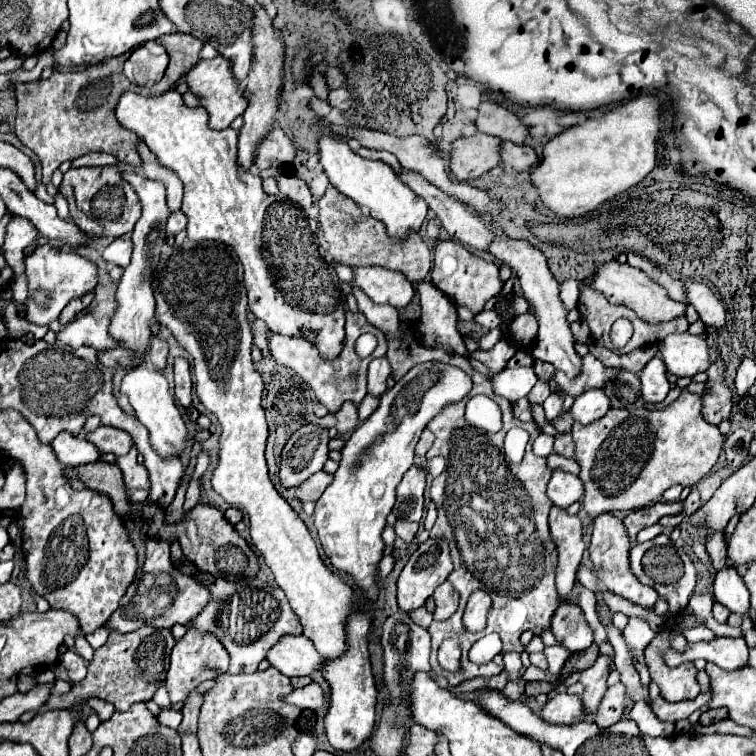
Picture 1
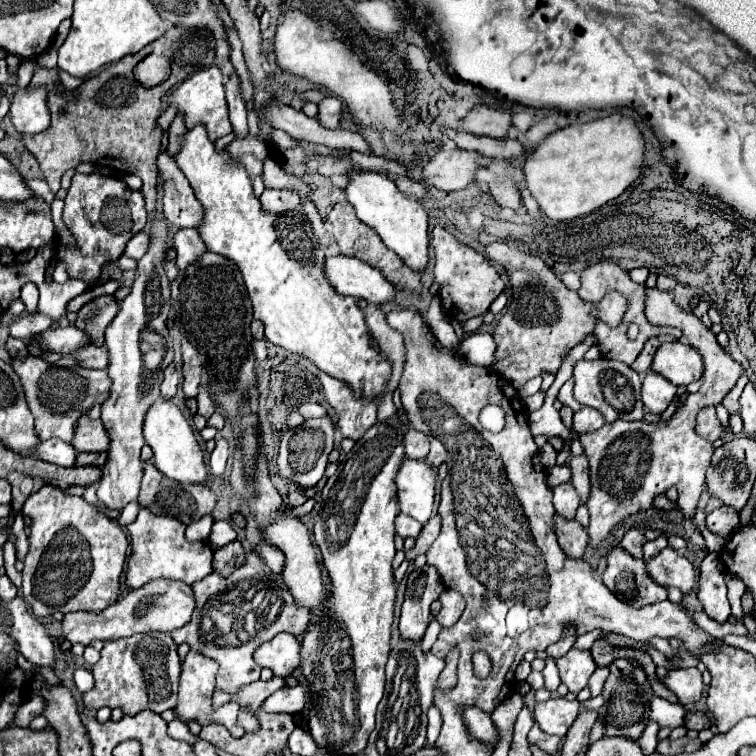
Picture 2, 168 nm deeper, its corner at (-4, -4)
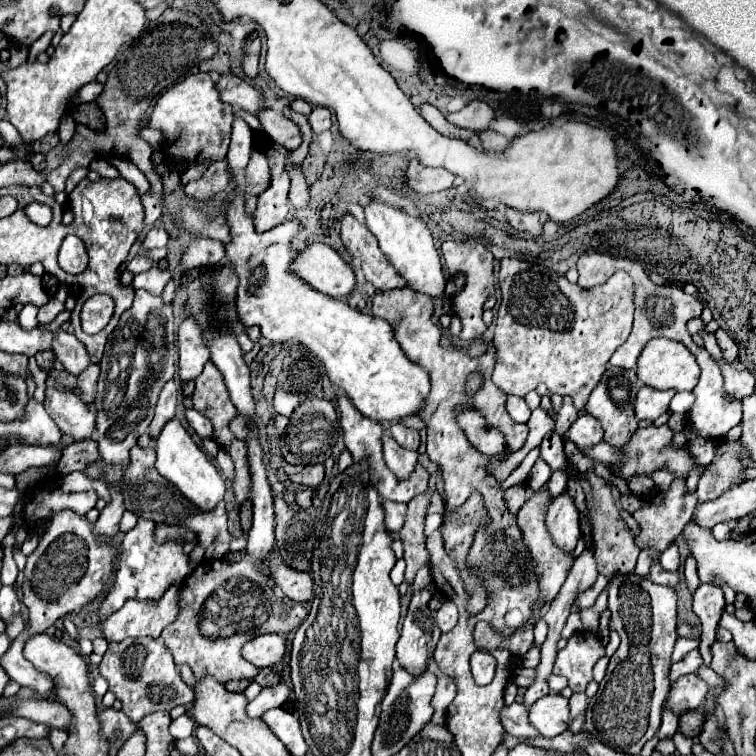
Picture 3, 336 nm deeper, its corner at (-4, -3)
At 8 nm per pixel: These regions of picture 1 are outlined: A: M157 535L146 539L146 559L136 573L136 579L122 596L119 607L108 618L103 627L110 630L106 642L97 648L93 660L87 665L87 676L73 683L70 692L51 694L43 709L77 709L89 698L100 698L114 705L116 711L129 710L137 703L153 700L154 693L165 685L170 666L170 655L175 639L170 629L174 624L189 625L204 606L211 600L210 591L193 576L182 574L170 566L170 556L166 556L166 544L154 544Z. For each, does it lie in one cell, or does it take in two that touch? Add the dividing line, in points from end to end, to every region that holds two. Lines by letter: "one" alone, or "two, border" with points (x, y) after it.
A: two, border (169, 629), (166, 627), (157, 628), (146, 624), (128, 633), (110, 631)

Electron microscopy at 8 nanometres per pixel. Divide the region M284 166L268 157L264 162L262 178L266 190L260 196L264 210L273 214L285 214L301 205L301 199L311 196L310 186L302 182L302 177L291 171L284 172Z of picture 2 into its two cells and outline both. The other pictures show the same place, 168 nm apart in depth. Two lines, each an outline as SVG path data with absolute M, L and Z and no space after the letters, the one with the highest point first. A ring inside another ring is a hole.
M268 157L264 162L262 178L266 189L288 189L298 192L303 199L311 196L310 186L302 182L302 177L295 176L291 171L284 172L284 166L273 158Z
M266 189L259 199L264 210L273 214L285 214L301 205L302 197L298 192L288 189Z

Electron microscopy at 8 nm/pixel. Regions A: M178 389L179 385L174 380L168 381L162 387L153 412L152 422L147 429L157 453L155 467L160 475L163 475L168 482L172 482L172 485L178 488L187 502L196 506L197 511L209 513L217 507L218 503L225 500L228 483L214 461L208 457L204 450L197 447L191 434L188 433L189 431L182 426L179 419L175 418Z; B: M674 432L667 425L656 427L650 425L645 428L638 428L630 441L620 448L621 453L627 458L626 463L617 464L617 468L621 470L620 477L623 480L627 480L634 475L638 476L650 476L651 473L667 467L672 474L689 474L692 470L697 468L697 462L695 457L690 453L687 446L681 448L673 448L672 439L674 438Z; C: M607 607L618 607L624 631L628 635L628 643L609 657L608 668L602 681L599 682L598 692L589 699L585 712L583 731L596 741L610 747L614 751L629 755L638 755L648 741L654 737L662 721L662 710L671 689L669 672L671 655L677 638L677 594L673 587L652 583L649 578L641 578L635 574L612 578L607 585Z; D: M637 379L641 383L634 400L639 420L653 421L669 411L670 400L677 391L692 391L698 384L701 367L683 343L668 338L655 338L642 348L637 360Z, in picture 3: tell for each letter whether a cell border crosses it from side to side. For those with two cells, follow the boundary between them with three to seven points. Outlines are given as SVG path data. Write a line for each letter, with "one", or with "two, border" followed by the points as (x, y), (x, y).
A: two, border (174, 418), (161, 429), (153, 444)
B: one
C: one
D: two, border (641, 385), (652, 386), (657, 389), (671, 388), (676, 391)

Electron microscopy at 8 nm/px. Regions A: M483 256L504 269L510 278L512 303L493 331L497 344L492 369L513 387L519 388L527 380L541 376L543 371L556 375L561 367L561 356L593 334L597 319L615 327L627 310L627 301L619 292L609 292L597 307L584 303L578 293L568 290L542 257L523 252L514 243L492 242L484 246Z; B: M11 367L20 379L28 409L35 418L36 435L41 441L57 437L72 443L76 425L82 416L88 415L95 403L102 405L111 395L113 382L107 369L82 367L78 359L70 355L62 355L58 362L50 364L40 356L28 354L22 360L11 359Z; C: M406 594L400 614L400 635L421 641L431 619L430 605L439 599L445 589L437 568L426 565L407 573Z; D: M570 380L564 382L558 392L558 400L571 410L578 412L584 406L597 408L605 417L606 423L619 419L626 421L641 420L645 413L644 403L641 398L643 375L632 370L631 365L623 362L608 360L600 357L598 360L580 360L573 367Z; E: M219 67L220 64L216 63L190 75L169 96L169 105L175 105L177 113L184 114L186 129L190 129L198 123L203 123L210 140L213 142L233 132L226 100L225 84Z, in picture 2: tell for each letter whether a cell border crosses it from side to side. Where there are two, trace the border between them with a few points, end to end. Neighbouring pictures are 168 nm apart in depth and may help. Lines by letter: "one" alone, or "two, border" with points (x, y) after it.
A: one
B: one
C: one
D: two, border (572, 378), (572, 395), (583, 406)
E: one

